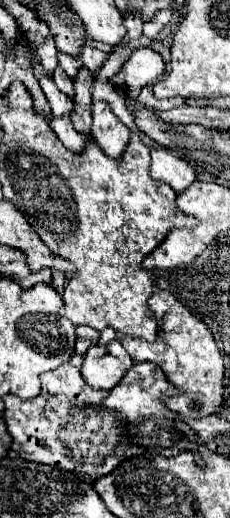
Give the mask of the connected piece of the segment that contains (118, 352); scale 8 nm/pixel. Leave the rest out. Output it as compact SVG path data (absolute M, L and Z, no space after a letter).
M113 340L107 346L91 346L83 356L81 376L93 390L109 390L133 366L123 346Z

